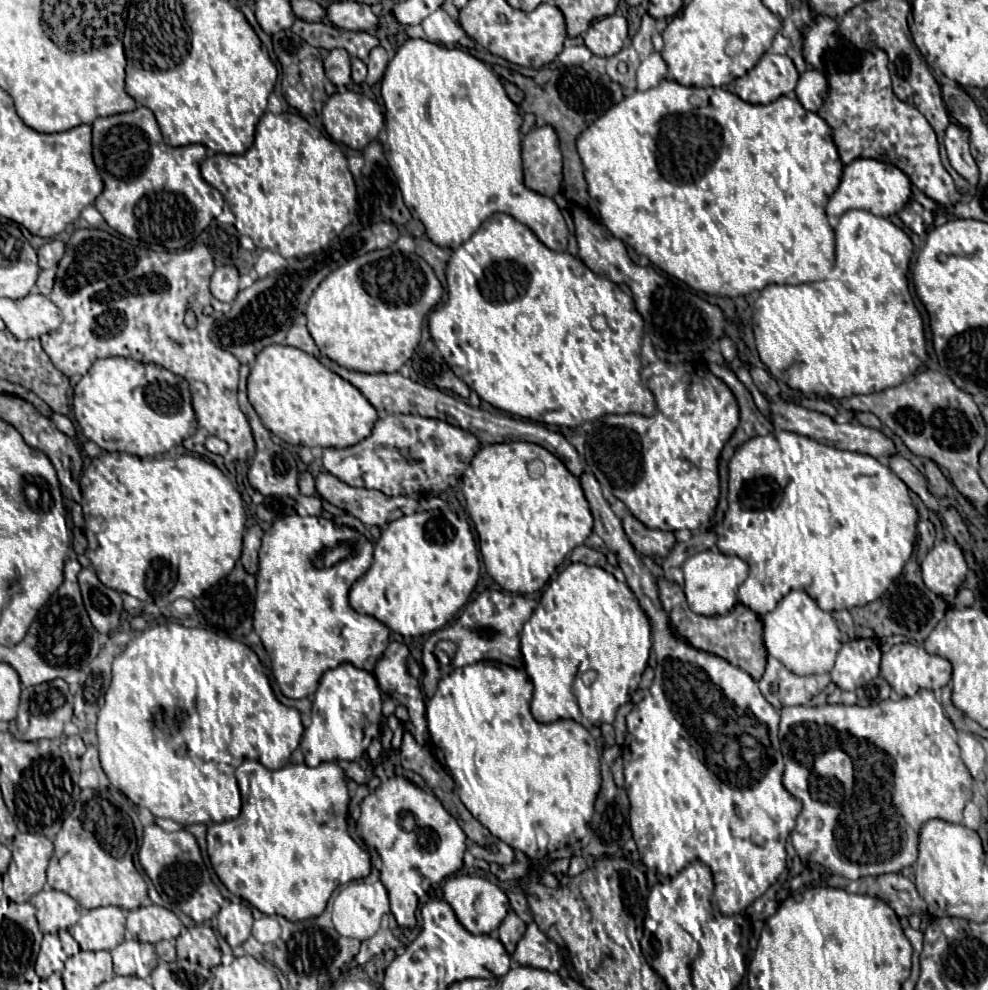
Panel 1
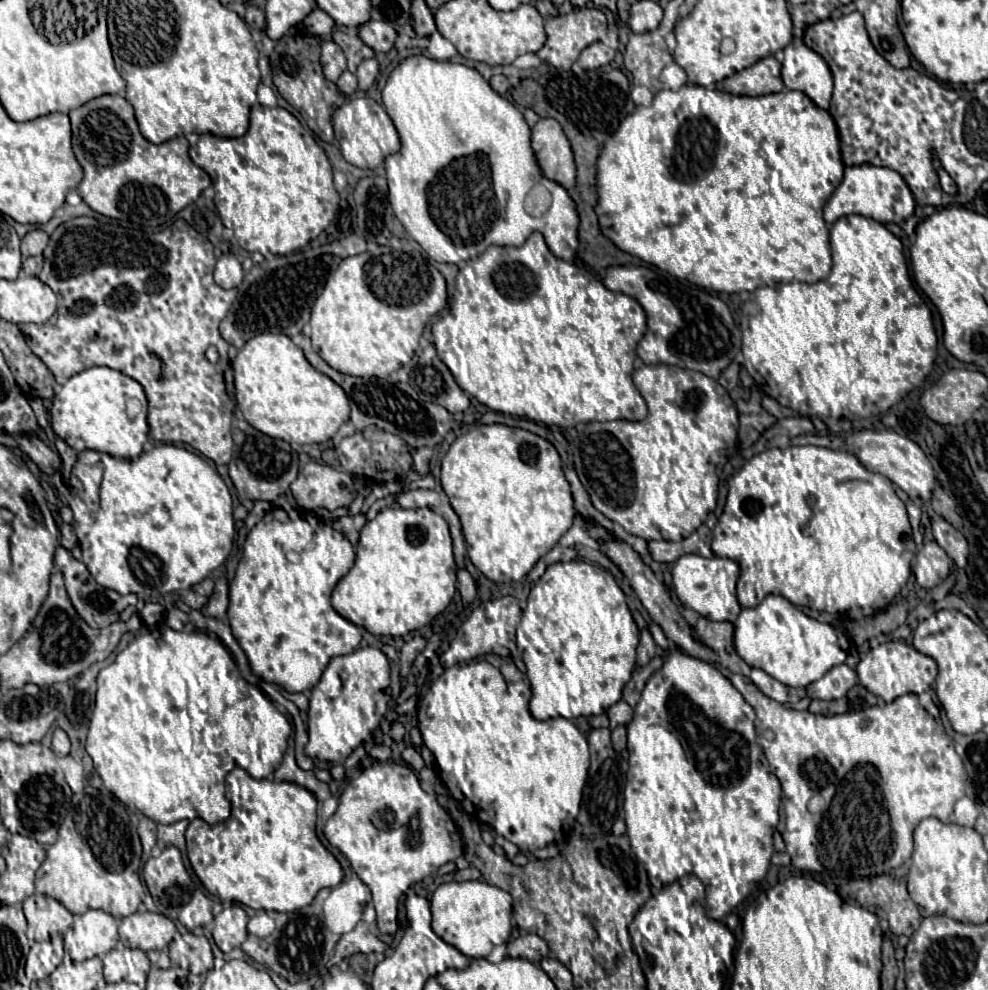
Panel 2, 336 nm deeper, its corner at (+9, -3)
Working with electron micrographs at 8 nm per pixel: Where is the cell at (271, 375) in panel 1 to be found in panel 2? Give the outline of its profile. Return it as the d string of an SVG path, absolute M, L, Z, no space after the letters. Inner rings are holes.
M263 332L253 336L237 352L231 366L233 366L237 408L243 412L245 420L253 428L271 438L281 438L287 440L289 444L321 444L331 440L337 434L339 426L349 420L349 400L343 388L339 388L339 384L335 384L329 376L317 372L303 356L303 350L295 346L291 338L285 334Z

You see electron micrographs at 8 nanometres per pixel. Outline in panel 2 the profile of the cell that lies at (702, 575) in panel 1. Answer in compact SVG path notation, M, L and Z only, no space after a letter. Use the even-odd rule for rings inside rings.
M697 554L681 556L673 566L673 586L675 594L681 600L685 608L691 608L699 612L703 618L715 620L715 622L735 622L741 606L735 596L735 584L739 578L739 566L737 562L729 558L703 558Z

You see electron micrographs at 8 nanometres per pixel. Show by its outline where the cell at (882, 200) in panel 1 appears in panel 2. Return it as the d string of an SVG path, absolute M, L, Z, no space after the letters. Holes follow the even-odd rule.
M861 164L861 166L851 166L845 168L845 178L839 184L839 188L833 192L833 196L825 204L825 222L833 224L841 216L849 214L861 214L867 218L873 218L881 224L887 222L903 222L907 220L915 210L915 198L911 190L907 188L905 180L891 168L877 168L871 164Z

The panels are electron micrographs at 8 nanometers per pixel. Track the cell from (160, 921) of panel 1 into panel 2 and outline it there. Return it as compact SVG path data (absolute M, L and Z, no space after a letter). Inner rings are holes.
M135 912L119 922L121 942L127 948L139 948L143 952L165 950L175 932L177 928L167 916L153 912Z

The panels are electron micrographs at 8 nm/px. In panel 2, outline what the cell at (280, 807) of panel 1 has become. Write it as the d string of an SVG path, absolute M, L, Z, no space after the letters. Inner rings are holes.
M233 768L227 774L227 798L231 802L231 816L225 822L211 826L201 818L193 818L185 832L187 858L207 892L221 900L241 902L255 910L293 912L311 904L321 888L337 886L343 880L339 862L315 834L317 802L311 792L291 782L255 780L245 770Z

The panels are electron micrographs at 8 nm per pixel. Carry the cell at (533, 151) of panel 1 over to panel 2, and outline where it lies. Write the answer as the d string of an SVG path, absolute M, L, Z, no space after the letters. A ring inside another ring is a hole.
M541 118L533 126L531 146L535 150L535 156L543 174L549 180L559 182L567 190L573 190L575 176L577 176L575 160L573 160L571 144L563 134L563 130L559 128L559 122L551 118L549 122L545 122L545 118Z

